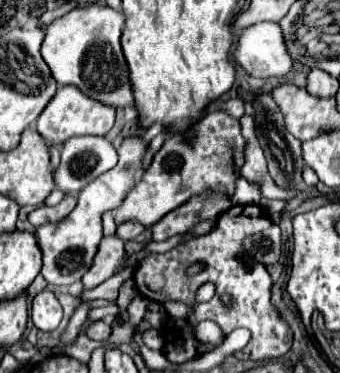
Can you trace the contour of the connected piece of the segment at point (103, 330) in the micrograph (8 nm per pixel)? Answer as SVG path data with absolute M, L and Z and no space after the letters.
M98 320L98 322L94 322L94 324L90 324L88 328L86 328L86 334L92 338L92 340L106 340L108 336L110 336L110 326L108 324L104 324L102 320Z

